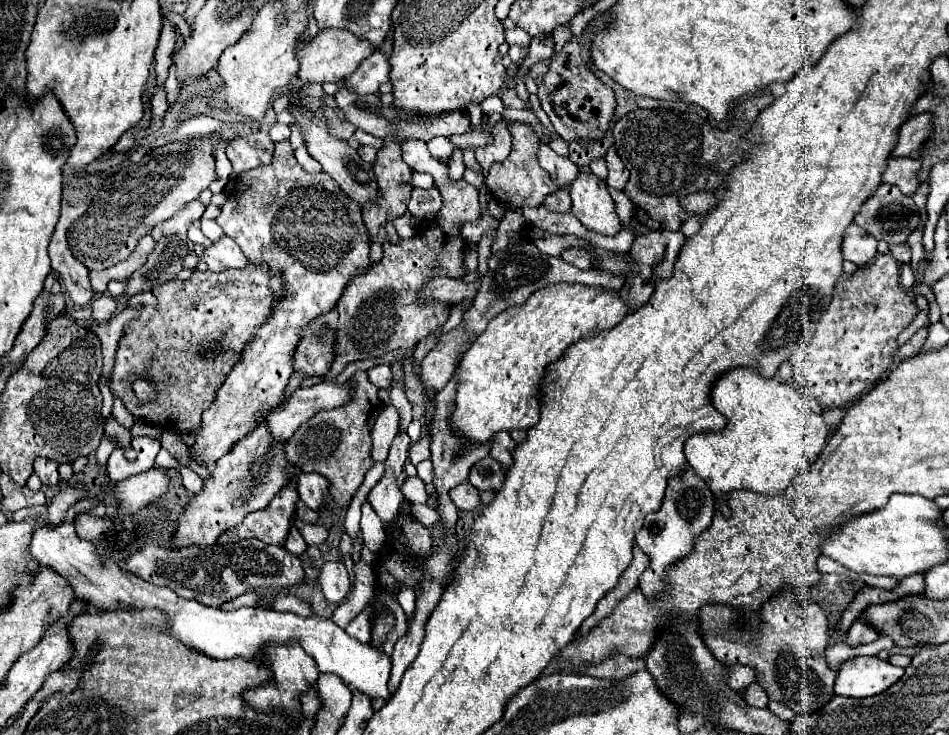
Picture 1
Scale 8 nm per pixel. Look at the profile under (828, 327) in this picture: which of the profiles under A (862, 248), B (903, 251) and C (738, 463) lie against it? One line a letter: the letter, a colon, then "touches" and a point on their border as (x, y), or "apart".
A: touches (869, 262)
B: touches (895, 259)
C: touches (802, 391)

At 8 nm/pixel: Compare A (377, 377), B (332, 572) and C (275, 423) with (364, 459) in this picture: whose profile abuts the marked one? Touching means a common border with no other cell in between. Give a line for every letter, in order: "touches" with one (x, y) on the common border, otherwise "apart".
A: touches (370, 381)
B: apart
C: touches (326, 409)

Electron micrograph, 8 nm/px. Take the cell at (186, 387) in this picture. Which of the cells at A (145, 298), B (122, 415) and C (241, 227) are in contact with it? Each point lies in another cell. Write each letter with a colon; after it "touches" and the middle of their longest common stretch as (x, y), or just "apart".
A: touches (156, 298)
B: touches (125, 406)
C: touches (252, 337)

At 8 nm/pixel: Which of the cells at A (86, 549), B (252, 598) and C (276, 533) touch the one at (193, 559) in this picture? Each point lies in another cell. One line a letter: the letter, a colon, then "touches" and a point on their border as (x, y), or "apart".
A: touches (164, 586)
B: touches (235, 597)
C: touches (251, 537)

